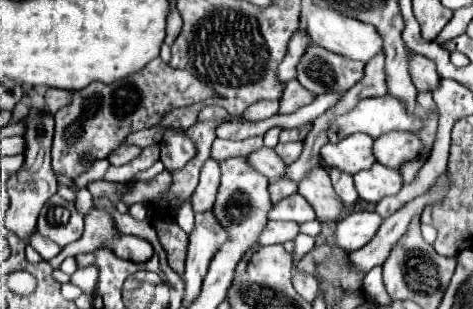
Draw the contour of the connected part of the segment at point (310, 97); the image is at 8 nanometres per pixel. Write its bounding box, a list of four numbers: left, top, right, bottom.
[279,80,315,114]

